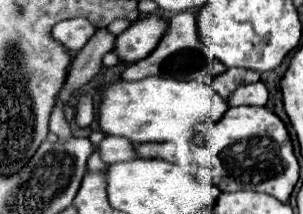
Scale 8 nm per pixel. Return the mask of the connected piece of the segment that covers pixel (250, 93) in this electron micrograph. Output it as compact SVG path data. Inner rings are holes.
M260 80L256 84L246 84L240 86L234 96L230 98L230 106L240 106L240 104L248 104L248 106L264 106L268 102L268 88L266 84Z

